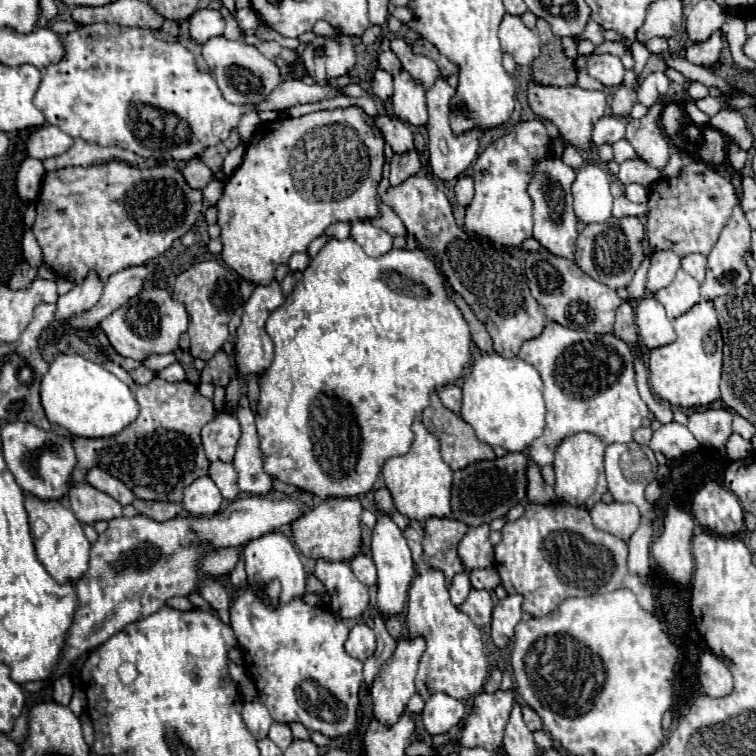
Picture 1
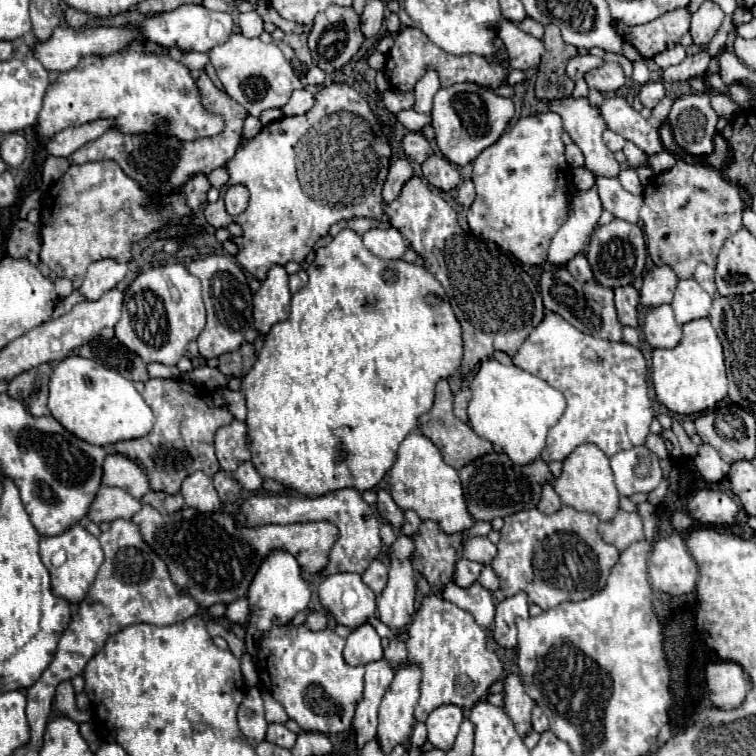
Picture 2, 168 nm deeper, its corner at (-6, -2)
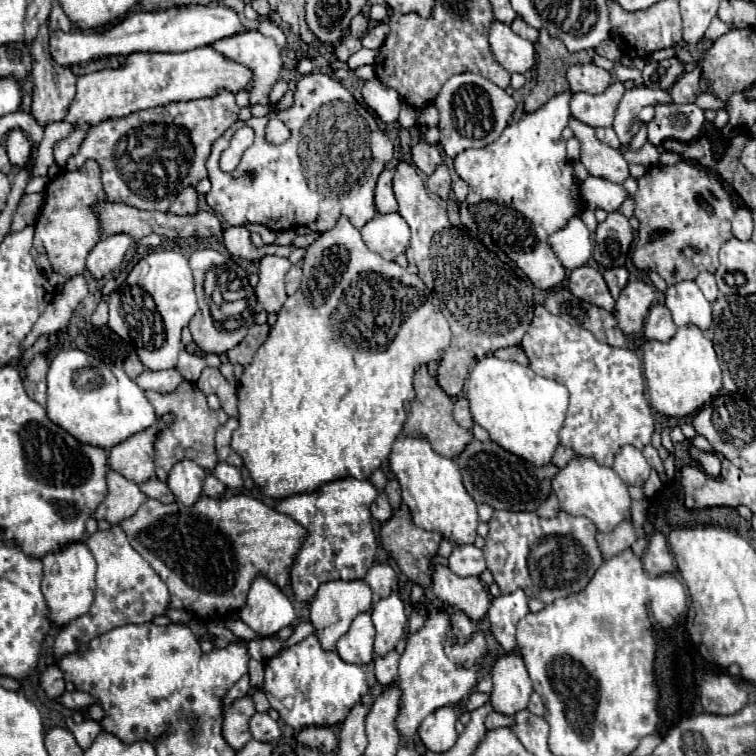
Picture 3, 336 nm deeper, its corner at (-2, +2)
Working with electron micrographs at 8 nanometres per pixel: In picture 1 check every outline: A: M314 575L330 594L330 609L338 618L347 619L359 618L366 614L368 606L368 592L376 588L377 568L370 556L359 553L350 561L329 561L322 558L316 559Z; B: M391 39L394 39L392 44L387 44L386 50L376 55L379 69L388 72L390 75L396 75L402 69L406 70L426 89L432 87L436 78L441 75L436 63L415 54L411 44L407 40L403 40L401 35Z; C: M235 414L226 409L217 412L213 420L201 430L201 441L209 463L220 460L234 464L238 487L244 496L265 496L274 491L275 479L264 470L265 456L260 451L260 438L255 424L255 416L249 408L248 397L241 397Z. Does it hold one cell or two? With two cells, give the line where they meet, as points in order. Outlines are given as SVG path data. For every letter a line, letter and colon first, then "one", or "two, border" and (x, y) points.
A: two, border (349, 561), (351, 571), (371, 588)
B: two, border (387, 48), (398, 58), (403, 68)
C: two, border (234, 414), (240, 426), (240, 434), (235, 446), (233, 462)

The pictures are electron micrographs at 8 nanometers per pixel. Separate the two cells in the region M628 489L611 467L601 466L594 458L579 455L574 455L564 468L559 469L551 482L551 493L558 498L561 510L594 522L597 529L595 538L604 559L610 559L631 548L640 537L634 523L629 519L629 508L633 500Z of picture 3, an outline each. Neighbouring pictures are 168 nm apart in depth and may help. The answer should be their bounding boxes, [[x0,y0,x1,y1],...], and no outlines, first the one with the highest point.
[[551,455,633,533],[595,519,640,559]]

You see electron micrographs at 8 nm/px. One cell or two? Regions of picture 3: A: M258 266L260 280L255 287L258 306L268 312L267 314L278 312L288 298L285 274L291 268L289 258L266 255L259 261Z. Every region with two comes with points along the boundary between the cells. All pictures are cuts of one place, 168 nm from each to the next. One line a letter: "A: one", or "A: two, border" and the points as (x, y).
A: one

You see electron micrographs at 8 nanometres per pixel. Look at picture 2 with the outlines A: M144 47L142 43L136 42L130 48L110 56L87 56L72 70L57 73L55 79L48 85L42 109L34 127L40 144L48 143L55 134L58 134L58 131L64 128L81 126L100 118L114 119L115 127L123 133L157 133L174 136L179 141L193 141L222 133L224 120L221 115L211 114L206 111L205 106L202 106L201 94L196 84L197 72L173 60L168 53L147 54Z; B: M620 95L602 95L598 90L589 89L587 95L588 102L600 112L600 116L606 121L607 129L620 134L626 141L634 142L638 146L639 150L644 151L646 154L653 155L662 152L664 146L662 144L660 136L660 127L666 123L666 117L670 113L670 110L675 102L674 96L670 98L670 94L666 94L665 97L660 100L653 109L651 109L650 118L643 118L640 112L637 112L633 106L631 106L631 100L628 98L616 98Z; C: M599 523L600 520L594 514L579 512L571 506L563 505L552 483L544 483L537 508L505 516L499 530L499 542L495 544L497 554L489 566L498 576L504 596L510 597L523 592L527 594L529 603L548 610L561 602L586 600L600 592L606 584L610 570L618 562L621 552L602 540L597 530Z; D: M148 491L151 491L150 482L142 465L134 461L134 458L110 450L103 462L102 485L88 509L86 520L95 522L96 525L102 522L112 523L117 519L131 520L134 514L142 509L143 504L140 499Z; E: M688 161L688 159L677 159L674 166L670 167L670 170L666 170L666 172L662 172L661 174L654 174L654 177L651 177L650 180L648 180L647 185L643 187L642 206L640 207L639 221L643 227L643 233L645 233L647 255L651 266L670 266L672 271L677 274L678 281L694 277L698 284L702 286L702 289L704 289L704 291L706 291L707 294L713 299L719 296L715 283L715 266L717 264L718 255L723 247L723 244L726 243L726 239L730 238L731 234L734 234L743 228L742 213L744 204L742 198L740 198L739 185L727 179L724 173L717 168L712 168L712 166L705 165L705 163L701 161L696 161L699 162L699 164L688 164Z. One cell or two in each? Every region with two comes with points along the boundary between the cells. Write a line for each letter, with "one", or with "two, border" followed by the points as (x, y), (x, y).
A: one
B: one
C: two, border (563, 505), (552, 513), (544, 513), (536, 509)
D: two, border (102, 485), (121, 487), (139, 500)
E: two, border (714, 267), (701, 262), (695, 268), (694, 276)

